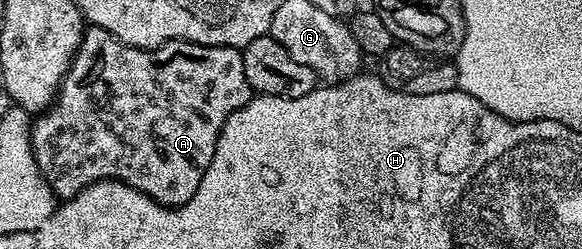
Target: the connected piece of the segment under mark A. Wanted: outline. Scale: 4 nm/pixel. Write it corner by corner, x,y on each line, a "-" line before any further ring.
87,27
82,34
82,41
78,52
58,87
56,102
44,112
37,113
30,129
30,141
36,162
40,166
43,178
53,190
55,197
63,201
70,200
80,190
98,180
122,180
128,186
148,194
158,204
165,204
167,208
179,208
200,186
200,178
204,178
204,170
208,170
208,162
212,162
212,154
216,154
216,142
220,138
220,130
224,122
240,106
244,106
252,95
248,78
244,78
244,58
237,48
228,46
208,46
207,44
193,44
187,40
170,40
161,44
159,48
133,48
130,44
121,44
108,30

